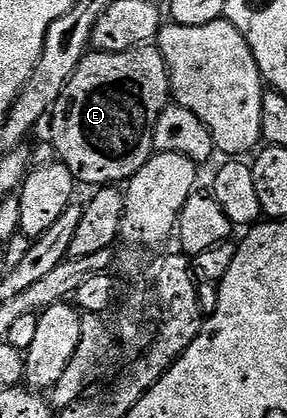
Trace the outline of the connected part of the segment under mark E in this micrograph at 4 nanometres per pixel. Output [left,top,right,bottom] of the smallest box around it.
[49,45,171,189]

